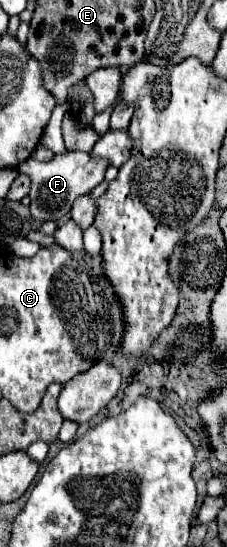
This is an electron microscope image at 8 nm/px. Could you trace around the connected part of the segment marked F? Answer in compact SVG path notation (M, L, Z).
M64 152L64 154L56 154L54 160L50 162L36 162L32 158L28 158L26 162L20 164L20 172L28 174L32 180L32 188L30 188L30 214L34 220L40 222L48 222L48 220L60 220L68 214L68 208L72 206L72 202L78 196L88 194L94 186L98 186L104 180L104 172L106 172L108 164L104 164L104 160L92 160L92 156L88 156L88 152Z

